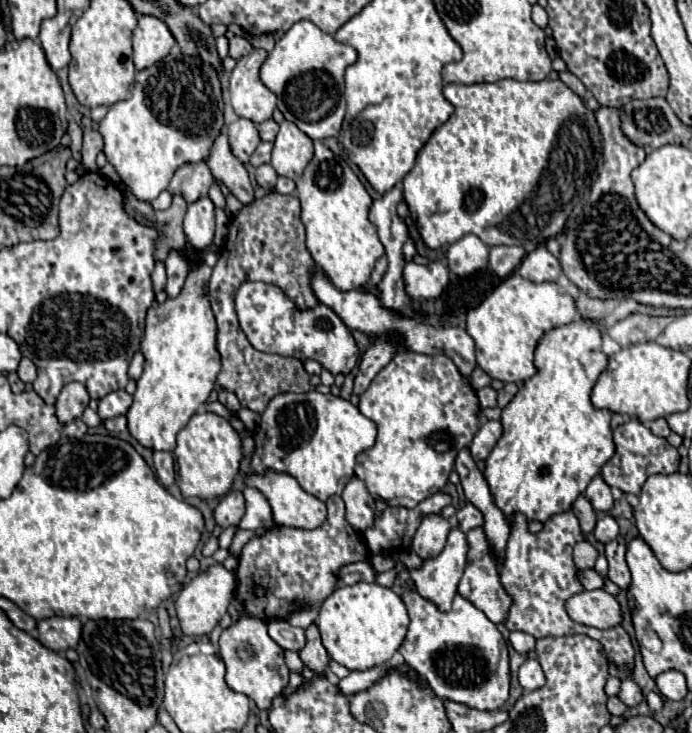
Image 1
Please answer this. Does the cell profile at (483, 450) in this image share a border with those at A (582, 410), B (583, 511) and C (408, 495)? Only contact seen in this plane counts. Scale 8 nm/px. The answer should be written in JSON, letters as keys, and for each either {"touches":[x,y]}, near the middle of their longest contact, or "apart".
{"A":{"touches":[497,441]},"B":"apart","C":{"touches":[476,432]}}

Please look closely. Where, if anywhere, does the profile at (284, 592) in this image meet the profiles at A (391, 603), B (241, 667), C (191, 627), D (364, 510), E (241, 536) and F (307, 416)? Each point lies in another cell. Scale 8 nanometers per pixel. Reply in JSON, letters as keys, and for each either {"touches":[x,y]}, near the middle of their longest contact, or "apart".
{"A":{"touches":[327,597]},"B":{"touches":[254,618]},"C":{"touches":[235,585]},"D":{"touches":[345,516]},"E":{"touches":[247,542]},"F":{"touches":[332,496]}}

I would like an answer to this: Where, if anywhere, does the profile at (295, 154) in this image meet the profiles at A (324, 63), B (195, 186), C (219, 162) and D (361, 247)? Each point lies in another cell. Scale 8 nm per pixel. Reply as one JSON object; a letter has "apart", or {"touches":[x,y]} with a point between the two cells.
{"A":{"touches":[299,128]},"B":"apart","C":"apart","D":{"touches":[308,162]}}

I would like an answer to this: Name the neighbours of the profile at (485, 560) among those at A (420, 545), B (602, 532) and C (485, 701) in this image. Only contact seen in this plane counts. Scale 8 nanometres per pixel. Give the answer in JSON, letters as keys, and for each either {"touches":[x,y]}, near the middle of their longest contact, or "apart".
{"A":"apart","B":"apart","C":{"touches":[477,608]}}

